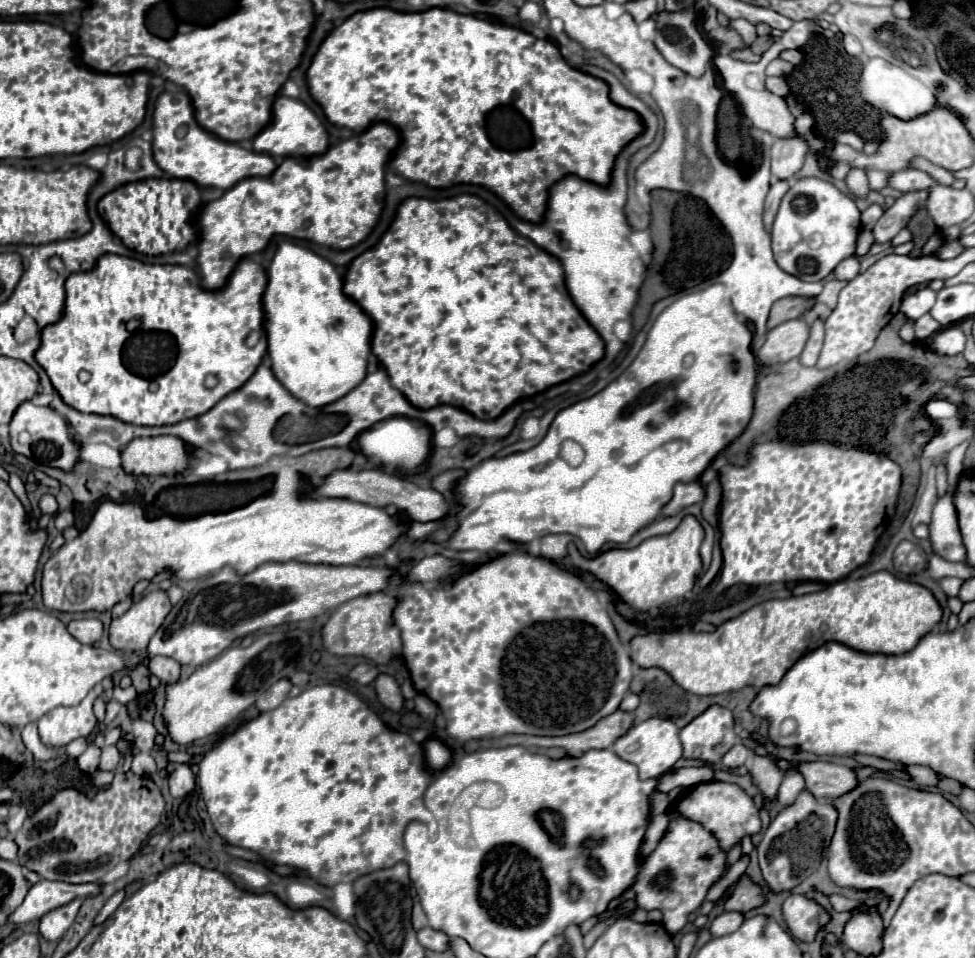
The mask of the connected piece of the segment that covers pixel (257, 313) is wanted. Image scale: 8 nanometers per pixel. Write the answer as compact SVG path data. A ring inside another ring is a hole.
M103 254L97 258L97 264L89 270L89 272L75 272L65 280L65 308L63 308L63 316L61 320L57 320L55 324L49 324L41 330L41 346L35 352L35 360L41 364L41 368L47 372L47 376L51 378L53 388L57 390L57 394L63 398L63 402L79 412L87 412L87 414L101 414L101 416L113 416L121 422L129 422L129 424L137 424L137 426L165 426L165 424L177 424L181 420L187 418L195 418L205 414L207 410L211 410L225 394L237 390L239 386L243 386L253 372L257 370L257 366L261 364L265 352L267 352L267 340L265 336L259 338L259 342L255 346L247 346L247 336L251 332L263 332L263 306L261 306L261 298L265 292L265 284L267 284L267 276L265 270L249 260L249 258L241 258L237 262L237 266L233 268L227 284L219 290L205 290L199 284L199 276L187 268L187 266L173 266L173 264L143 264L139 260L127 258L127 256L119 256L119 254ZM129 320L137 320L139 326L137 330L129 332L127 330L127 322ZM85 370L89 372L89 380L81 382L79 380L79 372ZM207 376L215 378L215 386L205 386Z

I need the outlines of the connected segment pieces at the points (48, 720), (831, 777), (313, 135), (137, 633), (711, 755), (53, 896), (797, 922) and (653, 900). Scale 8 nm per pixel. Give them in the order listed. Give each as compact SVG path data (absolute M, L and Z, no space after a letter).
M95 684L79 706L73 708L59 706L47 712L39 720L41 742L47 746L65 746L71 740L89 736L97 726L97 718L93 714L93 702L101 694L101 690L103 690L101 684Z
M783 758L775 760L775 766L785 772L789 768L795 768L797 772L803 774L805 778L805 788L817 798L817 800L827 800L827 798L837 798L857 786L857 776L851 768L839 766L833 762L789 762Z
M283 94L275 96L271 108L271 122L253 138L253 150L271 156L317 156L329 148L327 132L321 120L299 100L287 98Z
M155 590L143 596L141 602L135 602L123 616L111 622L109 640L113 636L113 648L123 652L145 650L169 610L171 602L163 590Z
M719 704L709 706L701 716L693 718L679 734L683 742L683 756L703 762L719 762L727 754L737 734L733 730L733 714Z
M41 880L31 886L25 902L9 916L9 922L21 924L39 920L49 910L69 904L73 898L85 898L85 896L97 896L101 892L101 884L89 882L89 884L65 884L57 880Z
M789 896L783 908L789 932L801 942L813 942L817 932L821 932L829 920L827 912L807 896Z
M675 816L669 824L669 834L663 836L635 878L633 890L637 894L637 906L643 910L661 910L663 926L669 934L677 934L687 924L687 916L701 906L709 886L719 880L725 860L727 854L719 848L711 832L697 822Z

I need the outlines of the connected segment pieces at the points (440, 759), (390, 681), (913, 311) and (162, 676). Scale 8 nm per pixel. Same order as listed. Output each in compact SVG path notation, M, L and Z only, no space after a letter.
M427 740L425 742L425 758L427 758L427 764L431 770L441 770L449 764L451 752L439 740Z
M381 674L377 676L377 680L373 682L375 684L375 692L377 692L377 698L383 706L387 706L389 710L399 710L403 706L403 696L401 696L401 688L399 684L395 682L393 676L389 674Z
M921 288L913 294L907 294L903 298L903 304L901 304L901 312L911 318L911 320L917 320L921 318L923 314L927 314L931 310L931 306L935 304L935 292L931 288Z
M153 656L153 658L149 658L149 672L153 676L157 676L161 682L173 684L179 680L181 664L173 658L167 658L167 656Z

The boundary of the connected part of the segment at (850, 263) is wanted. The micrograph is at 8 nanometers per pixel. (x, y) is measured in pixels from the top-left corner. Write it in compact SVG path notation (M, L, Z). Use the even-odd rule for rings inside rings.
M855 256L845 258L845 260L835 268L835 278L837 278L837 280L849 282L849 280L853 280L857 274L859 274L859 260L857 260Z

